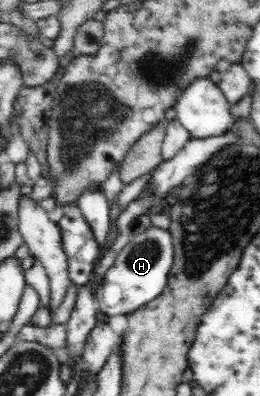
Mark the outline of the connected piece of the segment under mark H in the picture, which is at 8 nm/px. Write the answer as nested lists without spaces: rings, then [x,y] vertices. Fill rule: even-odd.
[[[151,226],[141,233],[133,233],[131,239],[116,254],[114,265],[107,270],[103,283],[98,287],[96,297],[100,301],[100,312],[108,318],[121,314],[128,316],[148,302],[156,300],[168,284],[168,275],[173,262],[174,243],[168,229]]]

